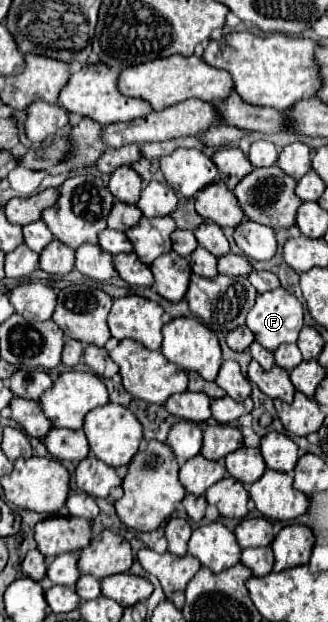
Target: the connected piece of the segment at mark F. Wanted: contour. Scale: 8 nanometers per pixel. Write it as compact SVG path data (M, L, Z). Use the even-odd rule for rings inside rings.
M280 287L256 297L256 305L248 313L246 325L262 347L276 351L284 343L296 343L304 327L302 315L302 303Z

